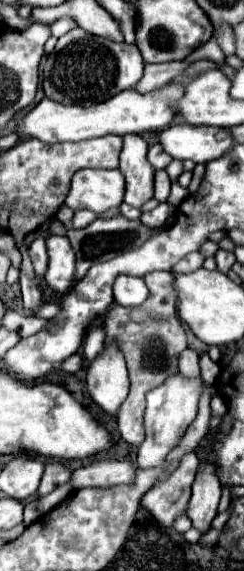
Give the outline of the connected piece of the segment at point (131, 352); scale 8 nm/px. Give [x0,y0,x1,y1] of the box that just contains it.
[104,272,186,444]

